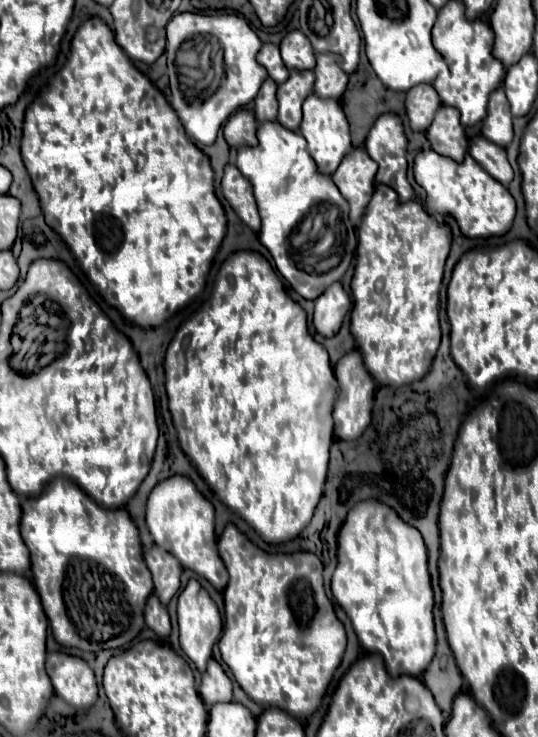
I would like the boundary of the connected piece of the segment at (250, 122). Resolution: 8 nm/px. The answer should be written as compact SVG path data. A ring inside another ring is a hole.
M240 108L236 114L232 114L224 126L224 138L230 146L254 146L256 144L256 126L258 120L254 116L254 110Z

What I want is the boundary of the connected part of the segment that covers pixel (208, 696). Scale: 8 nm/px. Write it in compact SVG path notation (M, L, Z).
M214 658L208 660L208 666L202 674L200 696L208 706L216 704L216 702L230 702L232 700L232 682Z

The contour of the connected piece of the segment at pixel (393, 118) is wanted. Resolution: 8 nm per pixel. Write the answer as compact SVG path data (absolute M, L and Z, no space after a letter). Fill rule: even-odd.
M386 112L378 116L366 136L366 150L378 162L374 182L390 184L398 192L400 200L410 200L414 190L406 178L408 140L398 114Z

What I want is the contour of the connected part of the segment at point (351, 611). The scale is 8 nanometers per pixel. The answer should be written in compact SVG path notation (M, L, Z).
M368 498L354 504L338 532L338 564L332 574L334 600L346 610L356 630L362 648L370 654L380 654L386 662L390 676L412 674L422 676L436 652L436 628L434 628L434 596L428 572L426 544L418 528L406 524L394 508Z

